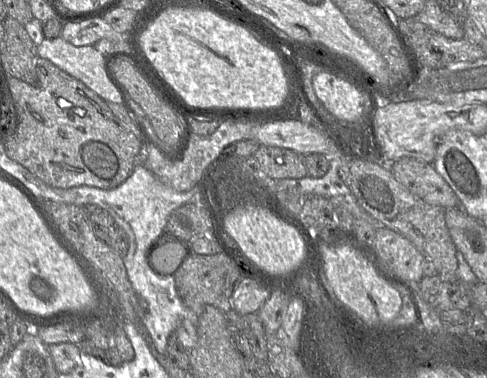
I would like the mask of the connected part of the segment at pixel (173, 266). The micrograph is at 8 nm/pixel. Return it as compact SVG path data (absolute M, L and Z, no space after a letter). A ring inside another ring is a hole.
M165 227L165 232L157 239L158 245L154 246L148 256L148 262L151 268L158 274L161 275L174 275L177 269L180 267L184 259L190 254L190 243L185 243L175 236L166 233L166 227Z

